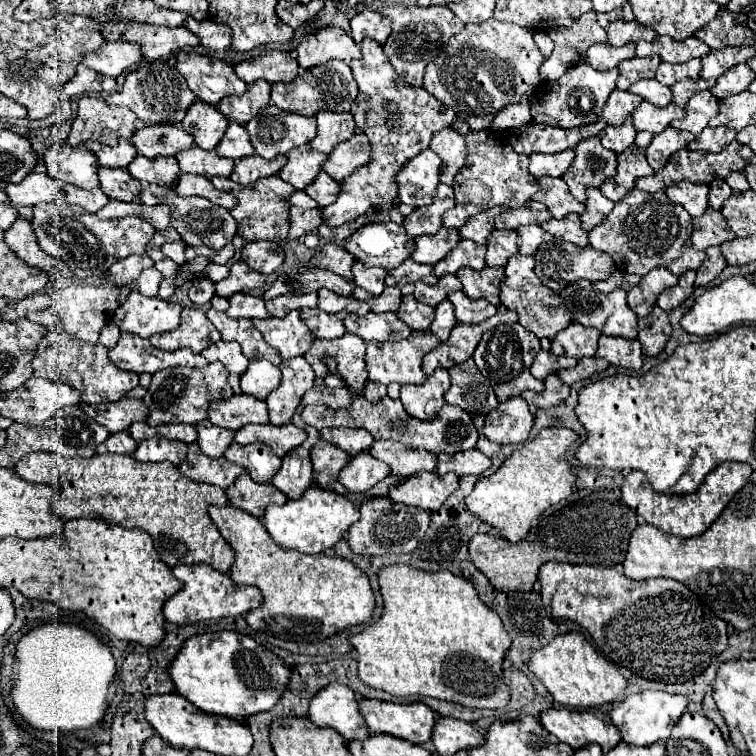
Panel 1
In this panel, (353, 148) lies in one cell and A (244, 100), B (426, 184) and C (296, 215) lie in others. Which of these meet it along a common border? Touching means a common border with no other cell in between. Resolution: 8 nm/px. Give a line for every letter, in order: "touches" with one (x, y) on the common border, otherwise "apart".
A: apart
B: apart
C: apart

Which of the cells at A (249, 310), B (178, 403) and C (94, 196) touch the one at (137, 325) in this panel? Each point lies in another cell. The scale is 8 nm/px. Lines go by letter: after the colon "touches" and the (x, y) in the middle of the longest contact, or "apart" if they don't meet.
A: apart
B: apart
C: apart

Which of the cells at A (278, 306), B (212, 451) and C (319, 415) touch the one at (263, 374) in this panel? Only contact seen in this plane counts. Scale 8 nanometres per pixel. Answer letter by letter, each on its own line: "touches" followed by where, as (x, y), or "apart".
A: apart
B: apart
C: apart

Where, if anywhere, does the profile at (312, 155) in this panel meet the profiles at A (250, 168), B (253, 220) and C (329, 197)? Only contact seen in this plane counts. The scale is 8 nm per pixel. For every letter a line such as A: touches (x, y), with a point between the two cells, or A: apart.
A: touches (285, 164)
B: touches (287, 182)
C: touches (313, 181)

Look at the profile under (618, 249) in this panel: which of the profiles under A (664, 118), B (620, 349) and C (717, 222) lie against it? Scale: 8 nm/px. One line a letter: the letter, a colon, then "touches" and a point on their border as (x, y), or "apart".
A: apart
B: apart
C: touches (691, 241)

